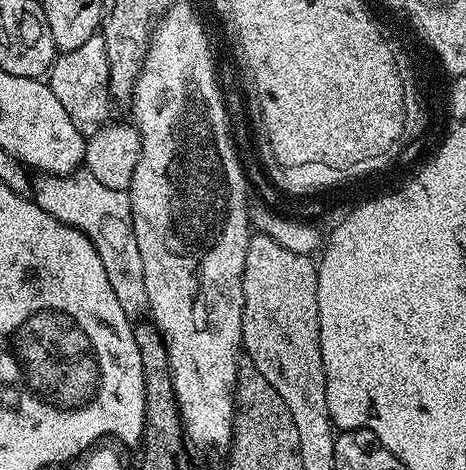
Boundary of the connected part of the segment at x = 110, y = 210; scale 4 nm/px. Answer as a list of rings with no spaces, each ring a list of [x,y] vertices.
[[[42,173],[35,176],[32,181],[32,199],[48,215],[88,235],[100,255],[100,263],[104,263],[104,271],[108,271],[108,283],[112,283],[112,291],[116,291],[120,307],[124,307],[127,315],[145,314],[148,306],[144,263],[140,259],[140,246],[136,244],[130,194],[125,189],[104,187],[104,183],[95,177],[78,176],[65,173]]]

